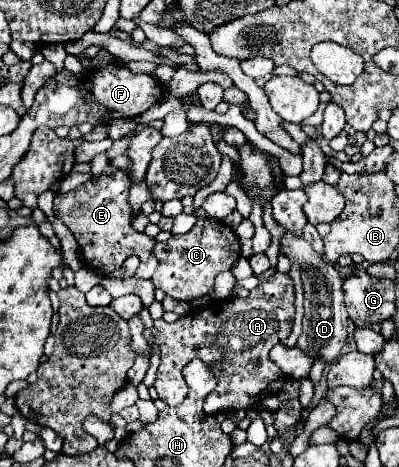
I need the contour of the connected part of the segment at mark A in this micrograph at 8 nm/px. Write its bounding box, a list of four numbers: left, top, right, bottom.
[155,273,295,415]

